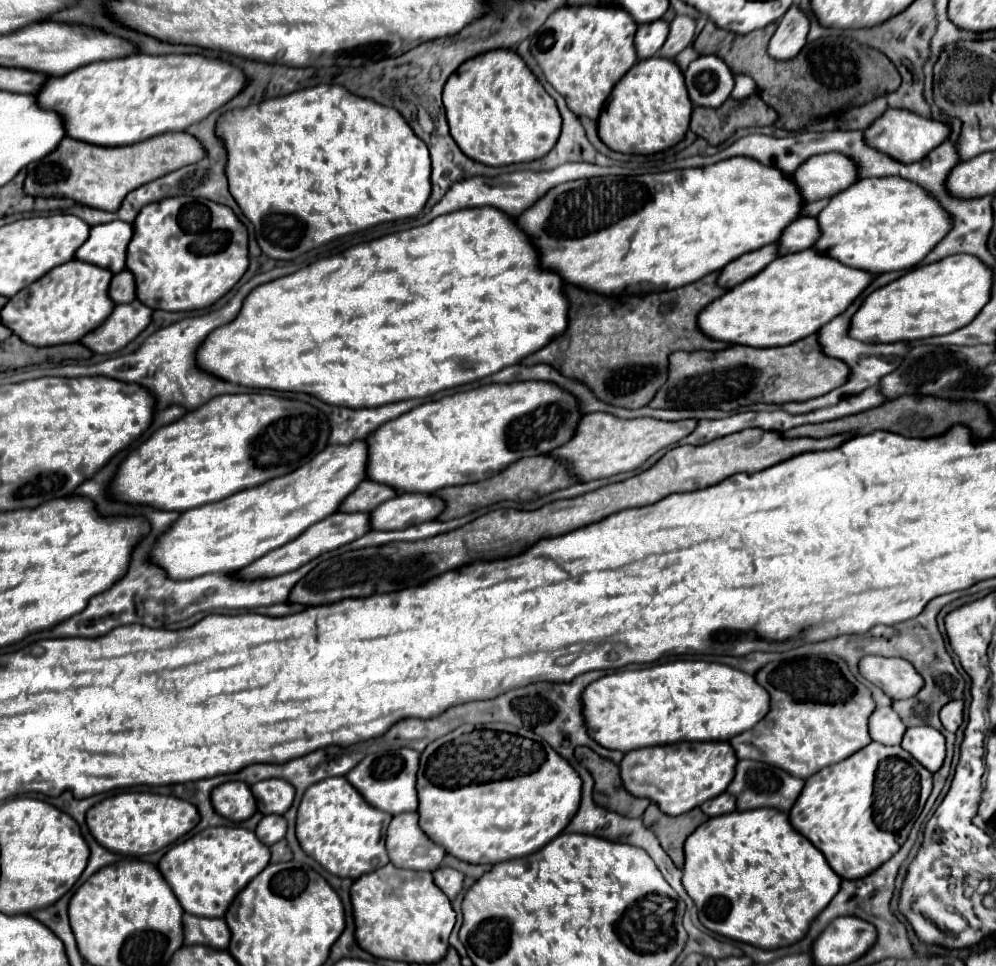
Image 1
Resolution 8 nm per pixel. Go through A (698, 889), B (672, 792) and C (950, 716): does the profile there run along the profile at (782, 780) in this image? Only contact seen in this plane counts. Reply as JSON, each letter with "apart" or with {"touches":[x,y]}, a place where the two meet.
{"A":{"touches":[764,806]},"B":{"touches":[732,776]},"C":"apart"}

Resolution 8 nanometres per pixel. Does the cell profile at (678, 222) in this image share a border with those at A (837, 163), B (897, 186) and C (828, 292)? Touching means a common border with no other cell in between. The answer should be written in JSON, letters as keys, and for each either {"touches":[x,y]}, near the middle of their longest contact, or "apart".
{"A":{"touches":[797,188]},"B":{"touches":[819,232]},"C":{"touches":[794,252]}}

